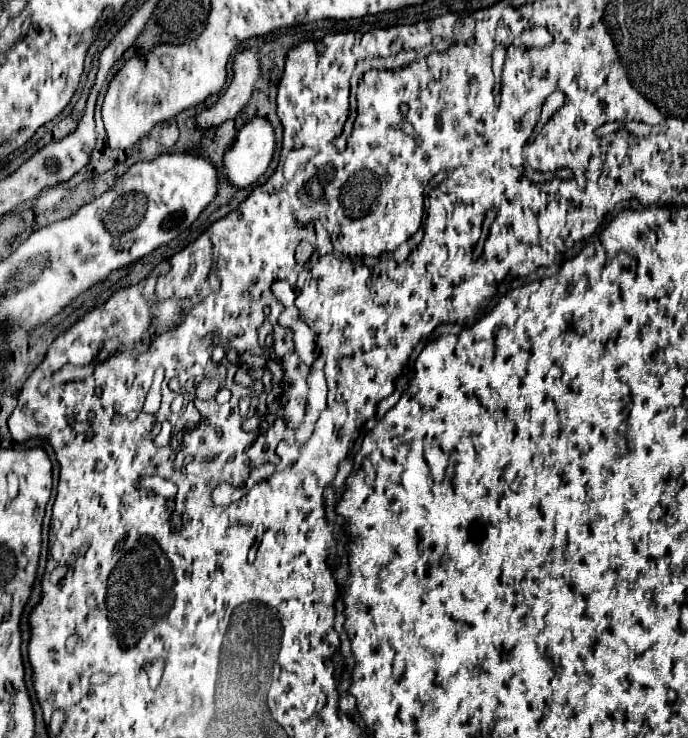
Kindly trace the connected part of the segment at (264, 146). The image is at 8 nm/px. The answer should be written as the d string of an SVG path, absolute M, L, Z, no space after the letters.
M263 117L249 119L223 155L223 169L231 185L249 187L269 167L275 153L275 131Z

